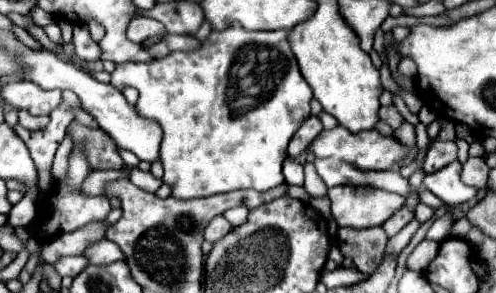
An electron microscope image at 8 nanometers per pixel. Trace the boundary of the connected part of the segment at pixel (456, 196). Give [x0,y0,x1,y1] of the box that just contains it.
[424,161,476,205]

